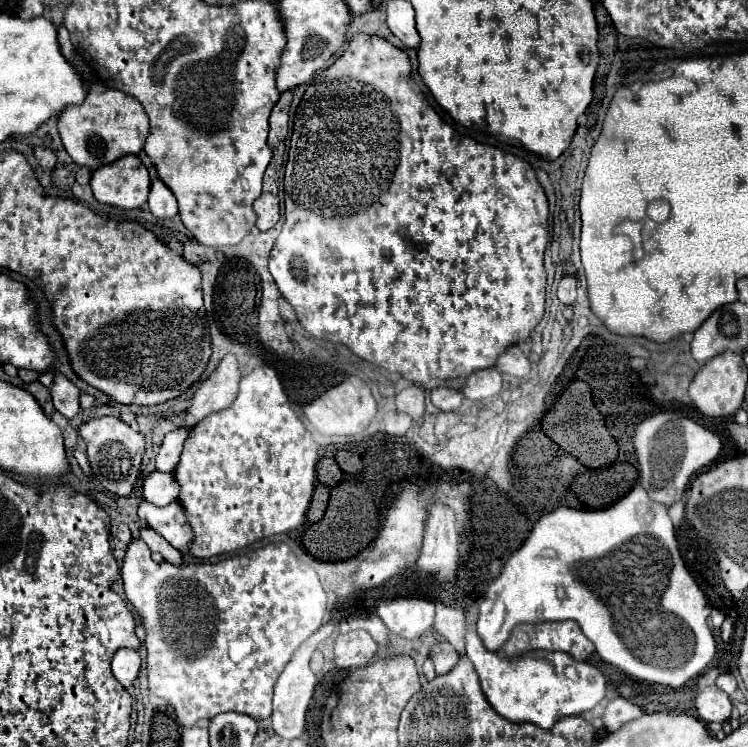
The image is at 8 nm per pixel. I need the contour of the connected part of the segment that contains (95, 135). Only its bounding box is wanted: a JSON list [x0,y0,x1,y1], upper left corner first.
[58,85,150,171]

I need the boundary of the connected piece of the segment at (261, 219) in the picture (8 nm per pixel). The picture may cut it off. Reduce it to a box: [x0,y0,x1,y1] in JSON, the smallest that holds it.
[254,203,280,231]

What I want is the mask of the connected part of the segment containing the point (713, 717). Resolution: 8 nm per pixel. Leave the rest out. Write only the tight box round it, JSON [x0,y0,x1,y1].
[694,685,732,723]

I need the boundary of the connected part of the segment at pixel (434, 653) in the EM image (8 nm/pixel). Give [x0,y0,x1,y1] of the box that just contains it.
[430,643,460,675]

